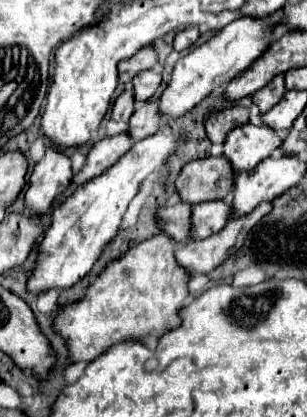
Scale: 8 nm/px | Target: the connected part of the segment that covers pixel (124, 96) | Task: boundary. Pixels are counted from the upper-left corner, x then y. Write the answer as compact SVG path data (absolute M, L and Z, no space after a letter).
M128 88L128 90L124 90L118 98L116 98L116 102L114 102L114 108L112 108L112 118L114 120L122 120L122 122L128 122L130 120L130 116L132 116L132 112L134 112L134 92Z

